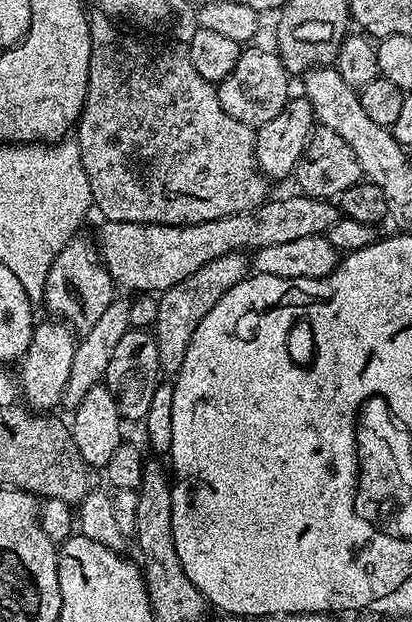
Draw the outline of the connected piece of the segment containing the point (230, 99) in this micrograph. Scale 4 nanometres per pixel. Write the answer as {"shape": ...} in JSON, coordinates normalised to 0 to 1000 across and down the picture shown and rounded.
{"shape":[[[619,72],[583,79],[566,116],[556,116],[556,122],[546,122],[546,129],[527,138],[536,174],[546,174],[546,180],[556,180],[566,193],[612,206],[653,199],[653,193],[663,193],[663,186],[672,186],[672,180],[692,174],[711,151],[709,127],[675,85],[665,79],[636,80]]]}

